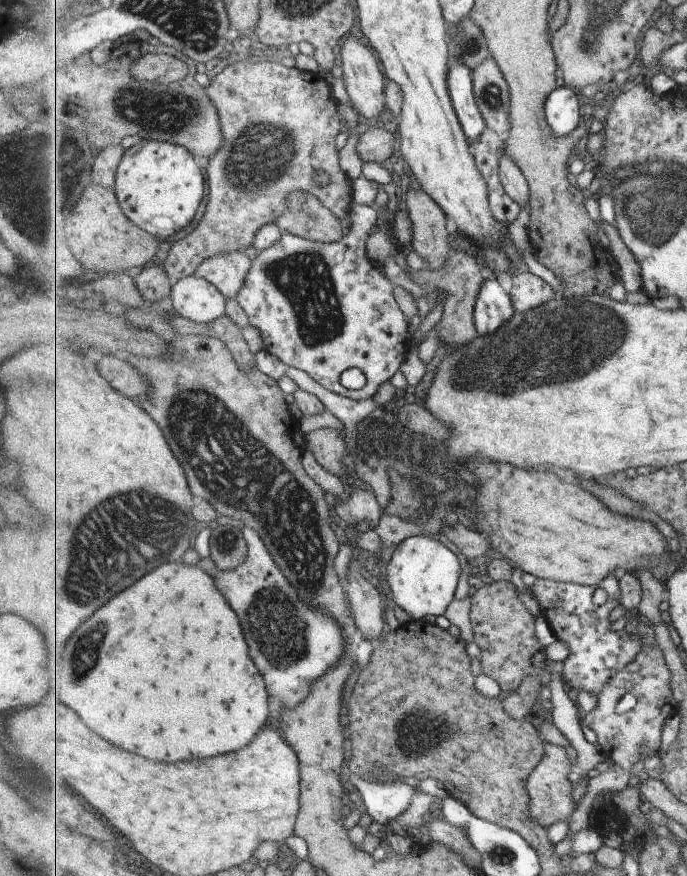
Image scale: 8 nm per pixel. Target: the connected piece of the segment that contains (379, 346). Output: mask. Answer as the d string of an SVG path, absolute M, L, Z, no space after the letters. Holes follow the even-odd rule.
M354 202L350 231L337 242L322 243L284 232L273 248L260 251L254 258L249 276L236 298L249 315L250 325L261 332L266 352L274 354L288 367L307 372L324 390L356 401L373 398L381 384L391 380L399 371L404 354L409 354L411 343L408 320L393 296L395 285L380 272L381 266L367 257L367 238L373 228L379 227L377 212L373 205ZM353 367L360 368L366 383L360 389L347 390L341 384L341 374Z

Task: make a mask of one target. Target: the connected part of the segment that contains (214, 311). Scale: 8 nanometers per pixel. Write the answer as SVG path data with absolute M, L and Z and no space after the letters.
M188 276L172 286L174 312L199 324L211 324L227 314L228 298L206 278Z

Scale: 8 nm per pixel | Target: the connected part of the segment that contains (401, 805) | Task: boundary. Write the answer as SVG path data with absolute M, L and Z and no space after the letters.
M353 773L350 781L361 793L370 818L380 824L386 824L403 814L415 796L414 786L409 786L403 780L372 785Z

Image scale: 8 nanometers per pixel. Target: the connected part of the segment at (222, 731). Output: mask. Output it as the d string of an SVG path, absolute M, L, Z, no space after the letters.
M165 562L153 574L145 576L141 582L133 584L129 590L121 592L117 598L107 602L105 608L97 610L97 614L93 614L91 620L87 620L75 632L71 644L65 648L65 666L63 666L65 668L65 702L69 702L69 706L73 706L77 714L81 714L81 718L85 720L89 728L101 730L101 734L105 734L109 742L129 752L137 752L141 756L161 760L161 762L215 758L219 754L241 750L247 744L251 744L269 718L270 694L265 688L265 680L259 668L253 664L249 656L249 650L250 647L247 648L239 618L235 618L233 608L229 610L229 604L223 598L223 594L217 590L213 576L209 576L203 568L197 565L187 566L183 562Z

